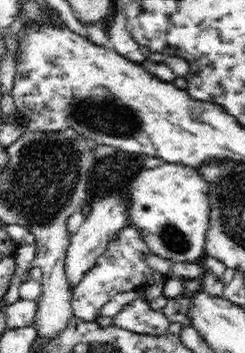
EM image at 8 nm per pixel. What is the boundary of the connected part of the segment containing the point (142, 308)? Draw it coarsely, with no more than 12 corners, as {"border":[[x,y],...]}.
{"border":[[145,298],[125,305],[112,319],[137,334],[167,334],[165,313]]}

